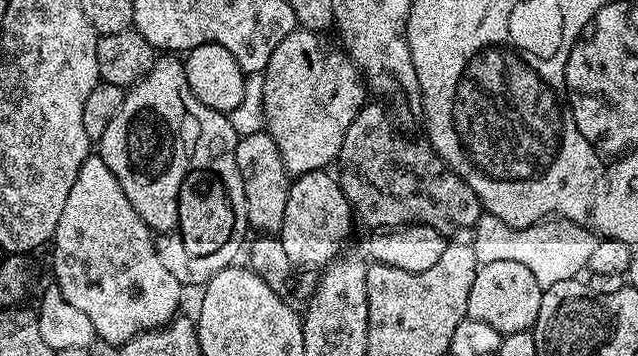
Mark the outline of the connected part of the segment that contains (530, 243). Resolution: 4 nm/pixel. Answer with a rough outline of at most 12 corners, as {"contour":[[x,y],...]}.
{"contour":[[488,214],[478,265],[519,262],[542,289],[580,277],[599,239],[570,220],[512,228]]}

